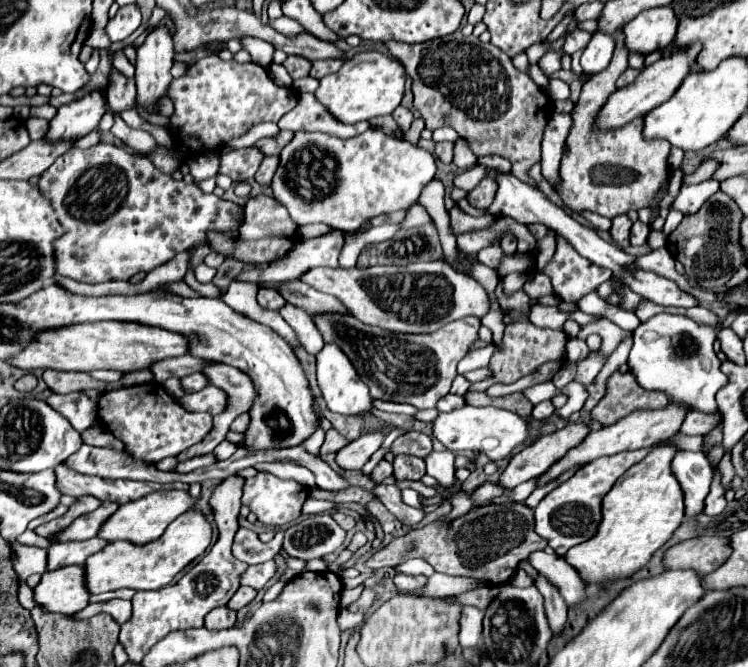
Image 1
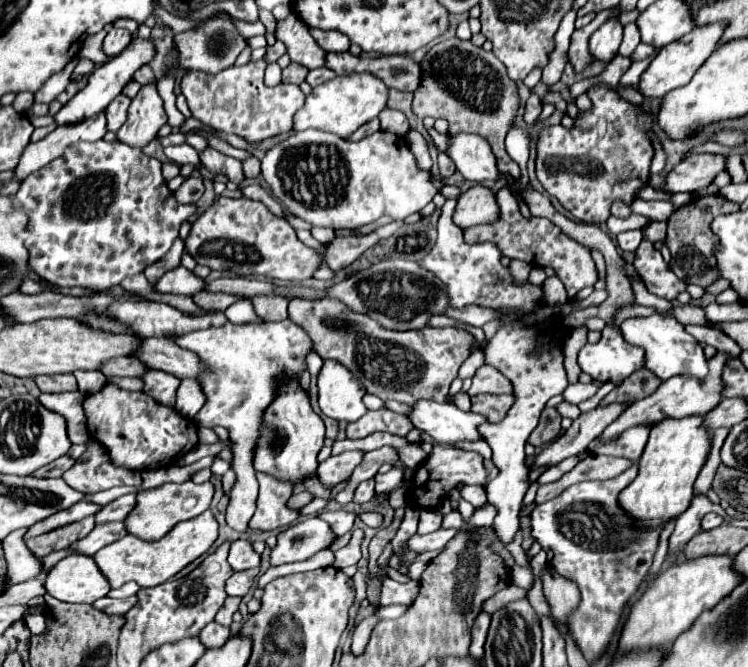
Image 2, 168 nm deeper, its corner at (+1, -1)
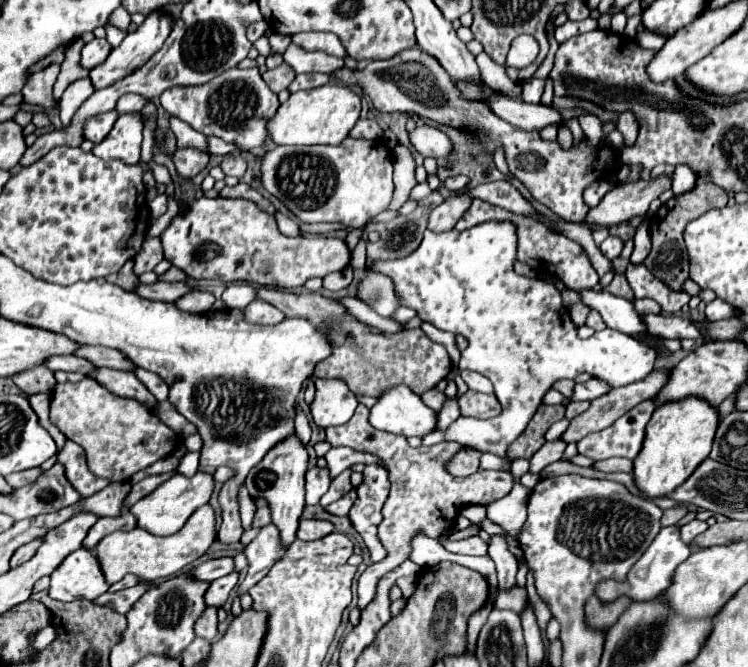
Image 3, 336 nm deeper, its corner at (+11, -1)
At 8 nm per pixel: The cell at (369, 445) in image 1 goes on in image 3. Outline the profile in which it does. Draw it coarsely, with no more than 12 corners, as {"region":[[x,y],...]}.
{"region":[[328,468],[306,472],[306,504],[318,504],[330,488]]}

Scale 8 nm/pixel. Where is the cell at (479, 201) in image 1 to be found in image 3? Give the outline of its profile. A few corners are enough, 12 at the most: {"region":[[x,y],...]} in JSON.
{"region":[[468,194],[444,200],[430,214],[432,232],[452,230],[472,204]]}

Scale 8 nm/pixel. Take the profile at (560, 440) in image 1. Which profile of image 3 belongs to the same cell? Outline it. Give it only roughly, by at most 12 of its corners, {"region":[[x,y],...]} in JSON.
{"region":[[666,370],[614,388],[570,420],[566,444],[612,426],[668,380]]}

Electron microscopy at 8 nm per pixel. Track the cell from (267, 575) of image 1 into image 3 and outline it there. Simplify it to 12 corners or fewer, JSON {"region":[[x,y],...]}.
{"region":[[238,572],[212,582],[204,596],[208,606],[224,606],[238,582]]}

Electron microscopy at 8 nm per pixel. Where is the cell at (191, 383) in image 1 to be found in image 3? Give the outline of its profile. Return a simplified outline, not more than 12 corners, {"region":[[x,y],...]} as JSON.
{"region":[[98,368],[92,378],[110,392],[156,408],[158,400],[132,372]]}

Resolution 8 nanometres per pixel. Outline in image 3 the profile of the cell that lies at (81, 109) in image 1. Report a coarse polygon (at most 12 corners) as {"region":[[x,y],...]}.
{"region":[[152,12],[90,70],[94,88],[132,74],[162,48],[172,18]]}

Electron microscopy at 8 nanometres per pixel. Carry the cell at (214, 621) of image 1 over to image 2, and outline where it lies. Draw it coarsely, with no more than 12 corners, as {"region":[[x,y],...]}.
{"region":[[216,622],[206,626],[198,638],[208,650],[220,648],[230,630]]}

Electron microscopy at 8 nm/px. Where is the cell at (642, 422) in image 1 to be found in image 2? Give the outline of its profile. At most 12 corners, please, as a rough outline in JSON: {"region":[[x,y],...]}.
{"region":[[732,356],[708,358],[704,380],[664,380],[634,402],[600,438],[642,422],[708,414],[722,400],[722,370]]}

